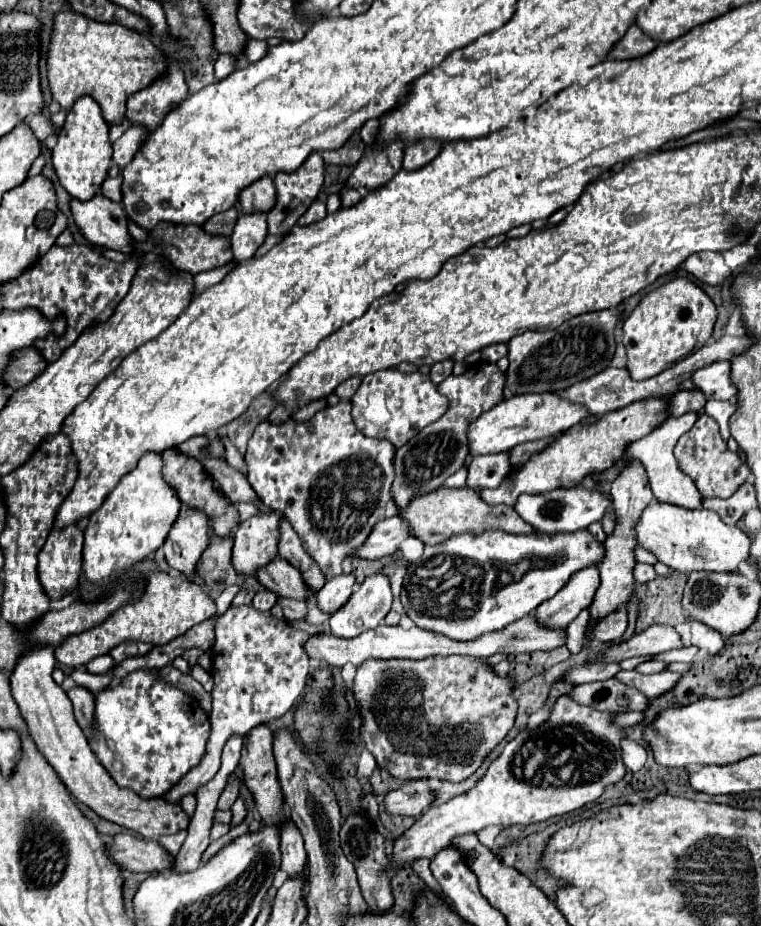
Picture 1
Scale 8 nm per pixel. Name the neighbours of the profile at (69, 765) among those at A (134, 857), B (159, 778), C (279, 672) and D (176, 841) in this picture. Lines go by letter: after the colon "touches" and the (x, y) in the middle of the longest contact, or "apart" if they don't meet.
A: touches (142, 836)
B: touches (97, 758)
C: touches (170, 801)
D: touches (173, 833)

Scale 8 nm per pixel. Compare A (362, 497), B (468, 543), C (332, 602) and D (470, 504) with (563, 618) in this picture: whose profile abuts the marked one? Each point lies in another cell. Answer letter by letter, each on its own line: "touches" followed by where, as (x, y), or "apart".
A: apart
B: touches (562, 586)
C: apart
D: apart

